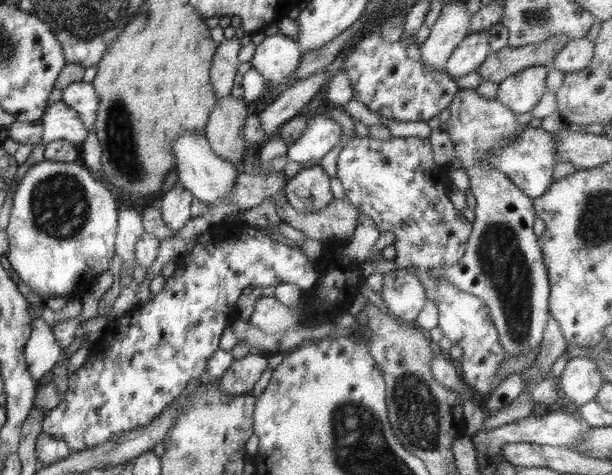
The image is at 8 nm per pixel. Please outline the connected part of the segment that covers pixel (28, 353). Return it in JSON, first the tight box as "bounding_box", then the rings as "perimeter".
{"bounding_box":[24,317,64,382],"perimeter":[[[41,317],[32,323],[32,332],[24,347],[28,371],[38,382],[62,358],[64,349],[56,341],[51,326]]]}

